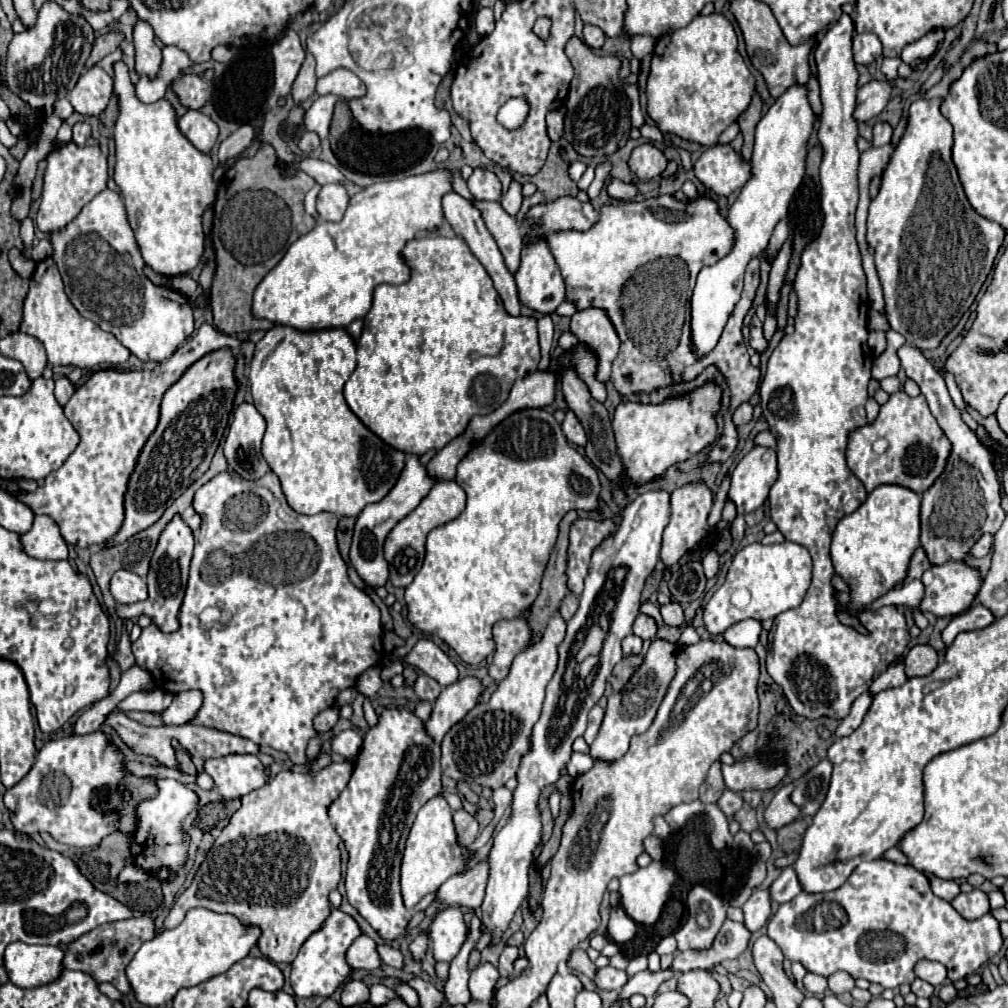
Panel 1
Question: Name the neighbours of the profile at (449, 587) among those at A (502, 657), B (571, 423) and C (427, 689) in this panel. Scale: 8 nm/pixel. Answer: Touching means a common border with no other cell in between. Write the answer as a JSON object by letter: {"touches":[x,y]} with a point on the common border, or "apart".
{"A":{"touches":[492,628]},"B":{"touches":[566,436]},"C":"apart"}

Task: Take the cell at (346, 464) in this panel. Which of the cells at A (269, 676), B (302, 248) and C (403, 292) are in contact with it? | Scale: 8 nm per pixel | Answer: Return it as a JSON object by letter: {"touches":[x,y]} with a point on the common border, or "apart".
{"A":{"touches":[281,488]},"B":{"touches":[311,329]},"C":{"touches":[356,415]}}

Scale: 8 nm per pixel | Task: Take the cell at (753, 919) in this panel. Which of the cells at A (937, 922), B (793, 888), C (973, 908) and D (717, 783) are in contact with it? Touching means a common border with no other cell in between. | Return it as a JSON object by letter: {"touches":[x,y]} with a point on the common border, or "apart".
{"A":{"touches":[769,917]},"B":{"touches":[769,894]},"C":"apart","D":"apart"}

